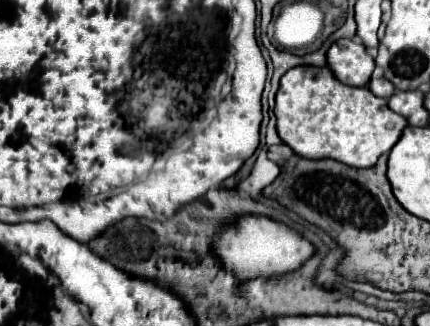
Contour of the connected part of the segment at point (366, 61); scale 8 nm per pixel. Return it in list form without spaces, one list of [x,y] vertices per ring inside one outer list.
[[[338,39],[328,49],[328,67],[346,85],[366,85],[376,67],[362,43],[352,39]]]

